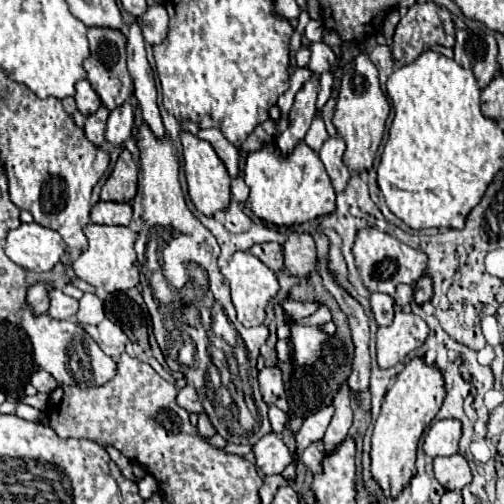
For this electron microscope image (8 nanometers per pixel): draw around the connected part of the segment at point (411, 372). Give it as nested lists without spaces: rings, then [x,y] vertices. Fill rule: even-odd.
[[[411,359],[387,391],[381,413],[371,437],[371,477],[389,499],[399,497],[403,487],[415,475],[415,455],[423,429],[437,415],[445,399],[443,375],[437,367],[427,367],[423,359]]]

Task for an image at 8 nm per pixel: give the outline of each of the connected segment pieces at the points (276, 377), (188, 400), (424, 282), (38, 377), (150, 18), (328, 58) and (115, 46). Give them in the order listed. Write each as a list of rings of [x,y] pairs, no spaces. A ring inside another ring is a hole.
[[[279,365],[261,369],[261,373],[259,373],[259,387],[261,387],[263,399],[265,399],[267,405],[273,405],[277,399],[286,395]]]
[[[185,385],[183,389],[179,389],[177,405],[183,407],[185,411],[189,411],[189,413],[203,413],[203,407],[201,407],[201,401],[197,397],[197,391],[191,385]]]
[[[423,275],[417,283],[415,283],[415,303],[423,305],[433,297],[433,287],[431,287],[431,277]]]
[[[37,371],[33,377],[31,377],[31,385],[41,391],[41,393],[51,393],[55,387],[57,387],[57,381],[47,373],[47,371]]]
[[[151,5],[141,17],[139,17],[139,25],[143,29],[143,37],[149,45],[159,45],[165,41],[167,37],[167,29],[169,29],[169,17],[163,5]]]
[[[313,43],[311,47],[311,61],[309,61],[309,69],[315,73],[315,75],[321,75],[321,73],[327,73],[327,71],[337,71],[341,63],[341,57],[337,57],[329,45],[325,43]]]
[[[91,27],[87,37],[89,37],[89,47],[91,47],[91,57],[85,61],[87,79],[93,85],[93,89],[97,91],[97,95],[101,97],[101,103],[109,111],[113,111],[115,107],[123,105],[125,101],[129,101],[133,97],[133,81],[131,81],[131,75],[125,65],[127,37],[123,31],[115,31],[115,29],[107,29],[107,27]]]

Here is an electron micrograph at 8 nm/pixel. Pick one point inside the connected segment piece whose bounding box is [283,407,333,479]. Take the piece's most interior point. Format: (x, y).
(313, 428)

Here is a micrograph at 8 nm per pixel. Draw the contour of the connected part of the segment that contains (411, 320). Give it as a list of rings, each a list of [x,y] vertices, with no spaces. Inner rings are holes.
[[[395,313],[393,325],[377,331],[377,365],[389,369],[419,349],[429,335],[427,323],[413,313]]]

